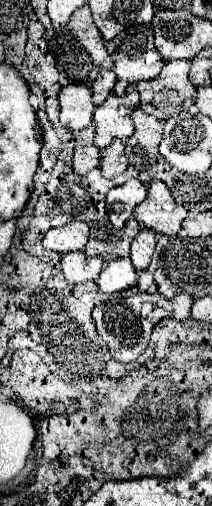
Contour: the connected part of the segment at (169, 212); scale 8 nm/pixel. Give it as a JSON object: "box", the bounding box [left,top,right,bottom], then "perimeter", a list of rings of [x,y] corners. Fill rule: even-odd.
{"box":[133,180,187,236],"perimeter":[[[151,180],[149,194],[135,208],[133,216],[135,220],[139,220],[141,226],[149,230],[163,236],[173,236],[181,230],[181,224],[187,218],[187,210],[175,204],[171,192],[161,180]]]}

